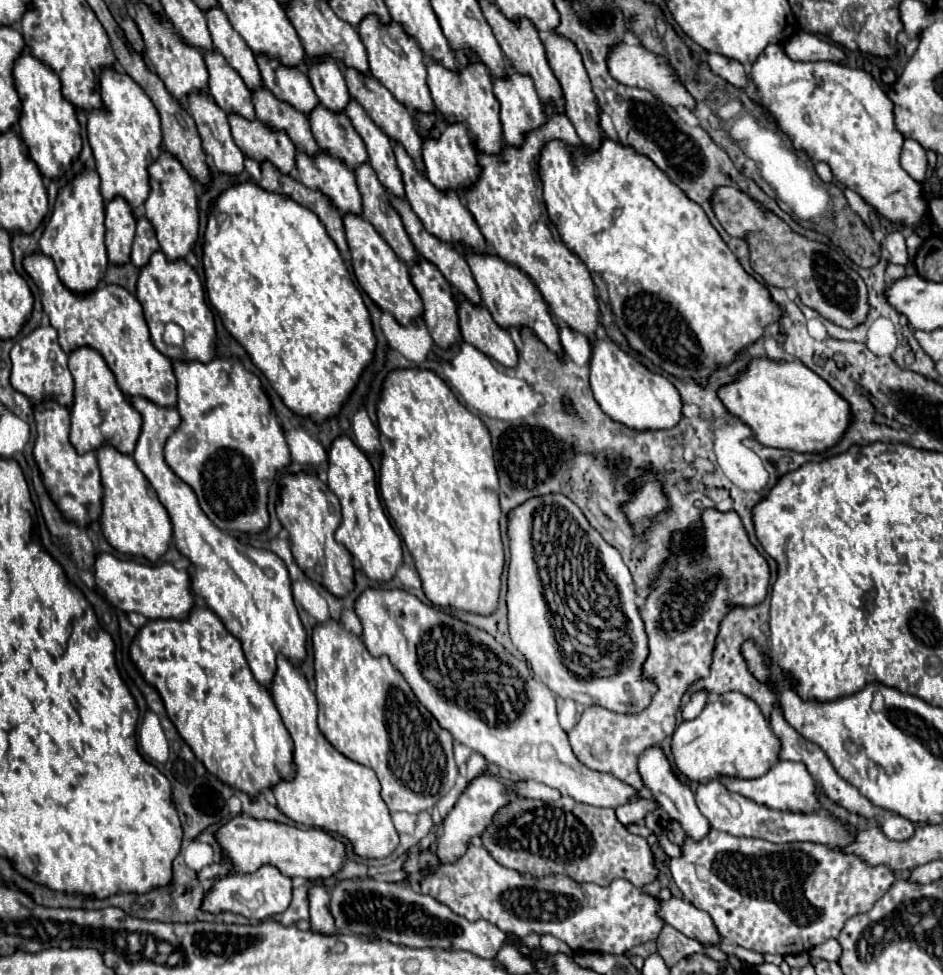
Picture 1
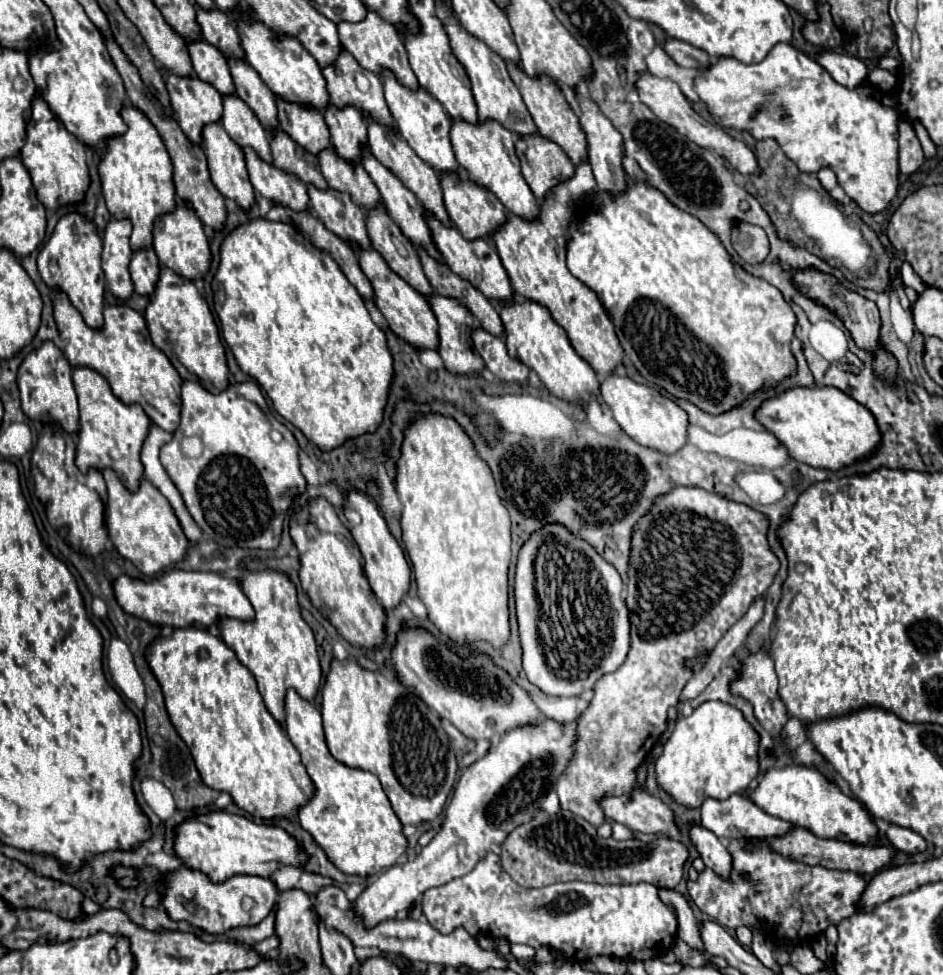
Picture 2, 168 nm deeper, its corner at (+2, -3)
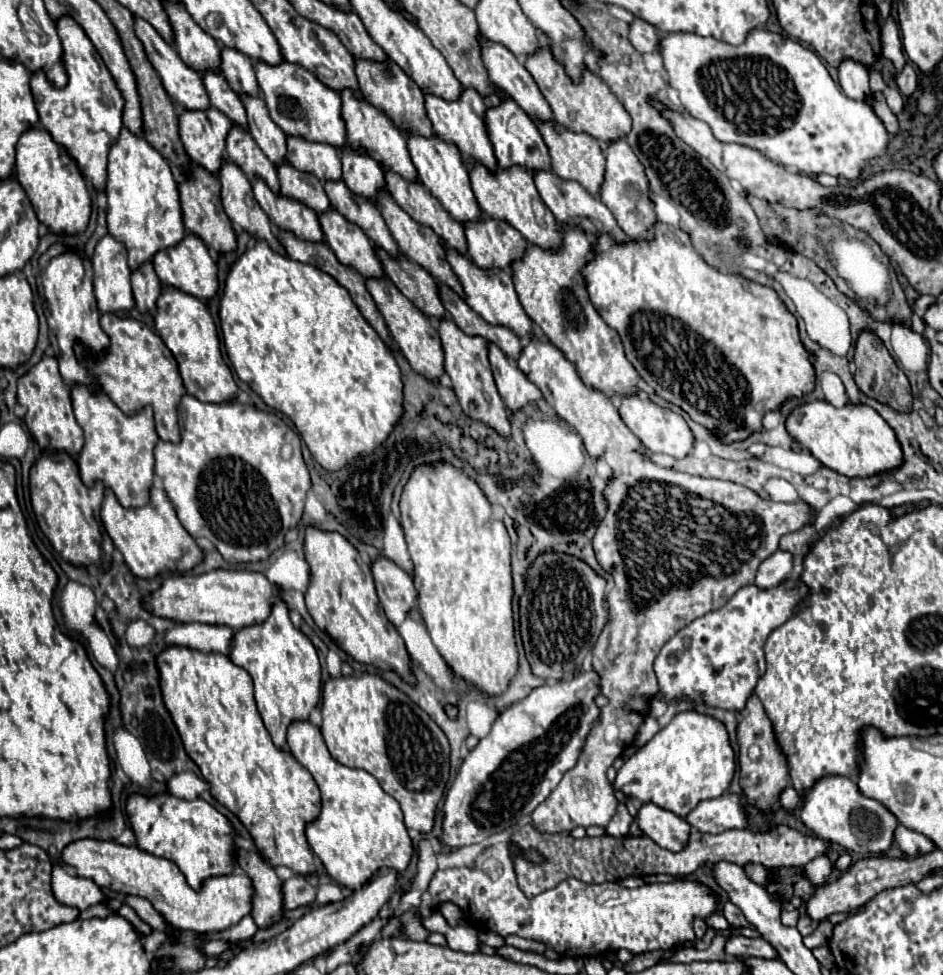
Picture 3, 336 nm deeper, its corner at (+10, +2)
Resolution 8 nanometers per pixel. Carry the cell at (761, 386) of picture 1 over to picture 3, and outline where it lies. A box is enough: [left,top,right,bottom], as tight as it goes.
[786,402,902,478]

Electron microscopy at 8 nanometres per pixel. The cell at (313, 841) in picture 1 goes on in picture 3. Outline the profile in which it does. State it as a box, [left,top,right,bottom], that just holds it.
[126,792,236,890]

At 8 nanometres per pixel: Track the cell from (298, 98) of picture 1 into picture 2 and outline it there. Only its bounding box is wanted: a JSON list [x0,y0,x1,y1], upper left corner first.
[274,95,330,155]

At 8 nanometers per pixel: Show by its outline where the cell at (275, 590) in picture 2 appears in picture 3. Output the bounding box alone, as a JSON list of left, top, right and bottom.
[230,602,320,750]

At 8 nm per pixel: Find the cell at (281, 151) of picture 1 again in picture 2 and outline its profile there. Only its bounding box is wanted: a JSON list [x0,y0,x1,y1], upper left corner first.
[242,147,308,211]

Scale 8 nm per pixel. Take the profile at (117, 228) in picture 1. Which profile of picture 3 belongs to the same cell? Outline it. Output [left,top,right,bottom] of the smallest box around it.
[92,236,134,316]

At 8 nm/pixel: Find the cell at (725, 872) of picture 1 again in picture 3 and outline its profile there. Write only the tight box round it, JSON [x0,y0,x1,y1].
[804,856,832,886]

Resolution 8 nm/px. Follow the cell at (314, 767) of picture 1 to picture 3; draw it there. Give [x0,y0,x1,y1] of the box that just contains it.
[288,722,414,890]

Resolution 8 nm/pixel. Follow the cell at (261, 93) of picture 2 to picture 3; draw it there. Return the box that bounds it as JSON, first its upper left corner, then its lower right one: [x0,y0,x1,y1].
[240,96,286,166]

